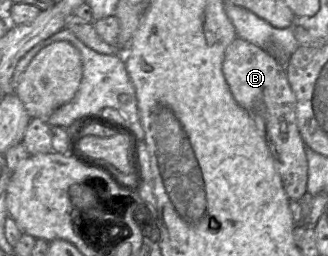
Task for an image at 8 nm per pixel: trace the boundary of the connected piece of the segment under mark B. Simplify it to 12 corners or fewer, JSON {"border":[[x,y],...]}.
{"border":[[236,37],[222,70],[265,140],[287,196],[308,162],[285,66]]}

